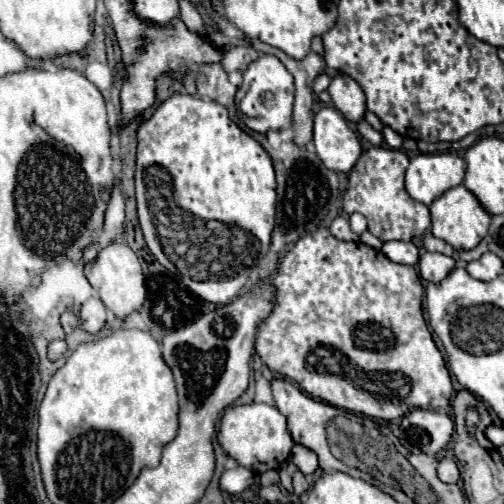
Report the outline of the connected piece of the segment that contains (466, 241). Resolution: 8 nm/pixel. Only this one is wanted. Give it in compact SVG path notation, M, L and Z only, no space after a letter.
M462 184L456 186L456 188L450 188L440 198L436 198L430 204L430 214L432 214L432 230L430 232L436 238L448 242L456 252L476 248L480 244L480 240L486 236L488 224L490 224L488 212L484 212L480 202Z

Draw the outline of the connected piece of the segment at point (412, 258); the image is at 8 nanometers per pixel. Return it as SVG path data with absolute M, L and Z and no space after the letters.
M398 240L384 242L382 252L392 262L398 262L398 264L410 264L410 266L414 266L418 262L418 248L412 242L398 242Z

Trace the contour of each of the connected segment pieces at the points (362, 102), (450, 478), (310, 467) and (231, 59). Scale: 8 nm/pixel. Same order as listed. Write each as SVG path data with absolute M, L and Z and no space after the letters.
M338 76L332 80L328 88L334 106L342 112L342 116L350 124L358 124L364 120L366 112L366 98L362 88L350 76Z
M444 458L444 460L440 462L440 466L438 466L438 478L440 478L442 482L456 484L456 482L458 482L458 468L456 468L456 464L454 464L452 460Z
M296 444L296 446L292 448L292 462L298 466L298 470L300 470L304 476L314 474L316 468L318 468L318 458L316 458L316 454L314 454L312 450L300 446L300 444Z
M238 46L238 48L230 48L228 52L224 52L222 56L222 66L224 70L230 74L234 70L244 72L254 60L258 58L258 52L254 48L246 48L246 46Z

